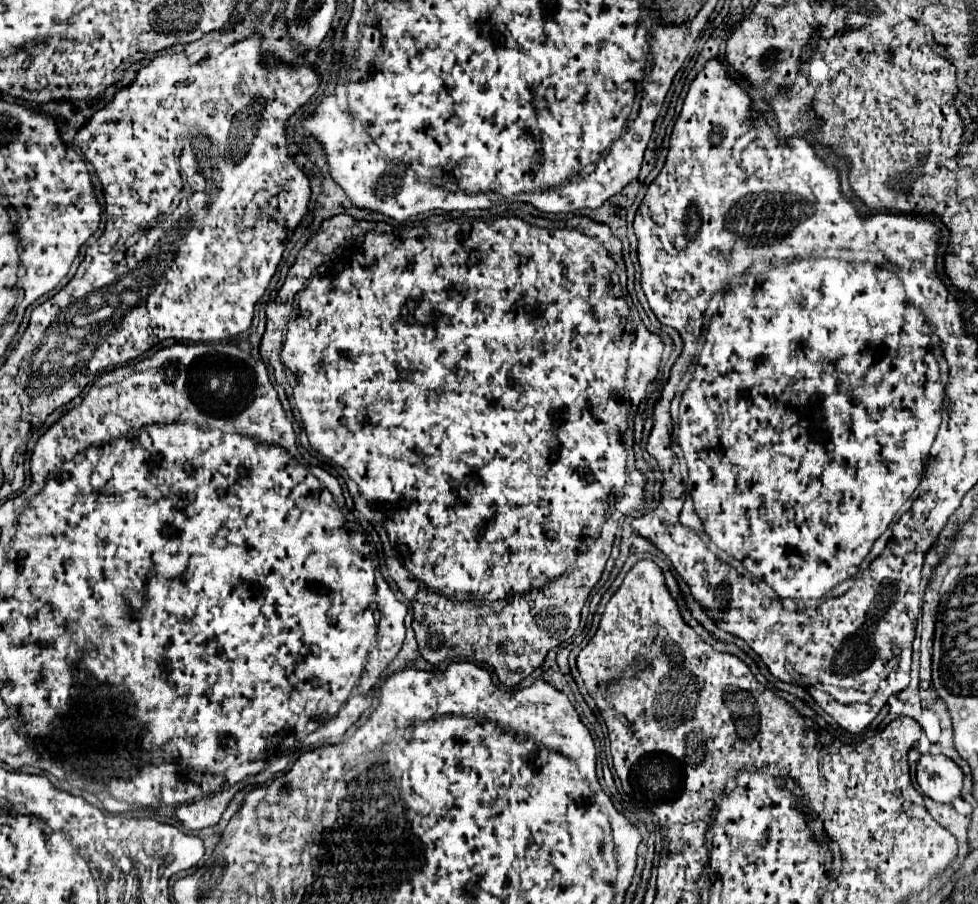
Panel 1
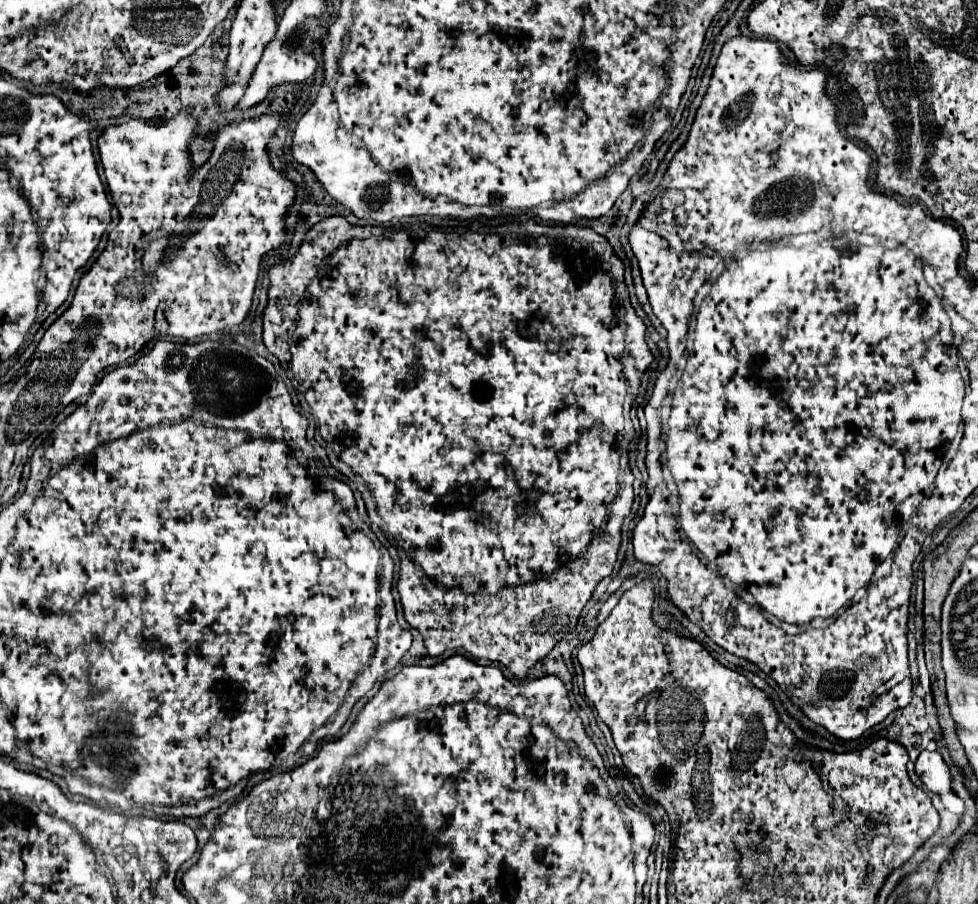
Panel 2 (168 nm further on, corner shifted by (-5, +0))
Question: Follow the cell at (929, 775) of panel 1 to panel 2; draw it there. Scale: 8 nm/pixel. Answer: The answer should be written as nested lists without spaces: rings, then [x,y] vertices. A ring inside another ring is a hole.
[[[923,750],[915,762],[915,772],[929,792],[933,794],[951,792],[951,772],[939,752]]]

